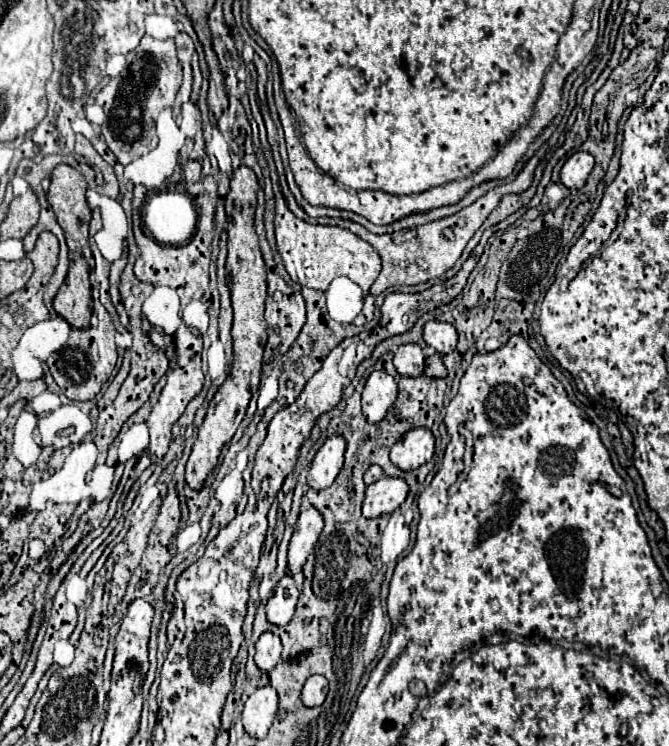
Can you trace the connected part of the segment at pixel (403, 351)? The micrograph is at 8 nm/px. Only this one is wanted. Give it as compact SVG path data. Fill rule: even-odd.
M403 344L393 356L395 368L405 376L421 376L425 368L425 356L419 344Z

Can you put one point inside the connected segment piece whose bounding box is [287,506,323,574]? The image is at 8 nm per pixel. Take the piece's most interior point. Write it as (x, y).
(308, 527)

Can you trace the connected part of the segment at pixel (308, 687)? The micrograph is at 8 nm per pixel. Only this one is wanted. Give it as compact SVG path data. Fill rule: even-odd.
M311 676L305 686L303 686L303 692L301 692L301 700L307 708L317 708L325 702L325 696L327 696L327 690L329 690L329 684L323 676Z

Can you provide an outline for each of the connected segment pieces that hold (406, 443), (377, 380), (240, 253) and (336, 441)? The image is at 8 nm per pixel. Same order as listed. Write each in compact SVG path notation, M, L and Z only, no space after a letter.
M411 428L391 448L391 462L401 470L413 470L433 458L435 438L429 428Z
M371 372L363 388L363 414L369 422L381 422L397 398L397 382L387 372Z
M241 164L231 176L231 186L229 186L229 194L225 197L224 204L227 222L229 222L227 226L227 274L229 274L229 290L231 290L231 304L233 304L233 330L231 330L233 346L235 346L233 364L231 364L227 380L219 386L217 394L209 402L207 416L203 424L199 426L193 452L187 460L185 480L191 488L197 488L197 490L205 484L205 478L215 470L221 448L233 438L241 420L245 418L249 398L259 386L259 376L261 376L261 366L263 366L263 348L267 342L265 318L263 318L267 282L265 282L265 260L261 256L259 238L255 234L255 224L253 224L257 192L245 190L251 186L253 188L257 186L257 176L249 166Z
M341 434L329 436L325 440L325 444L317 450L317 454L309 466L307 484L317 490L331 486L343 468L345 450L347 450L347 440Z

